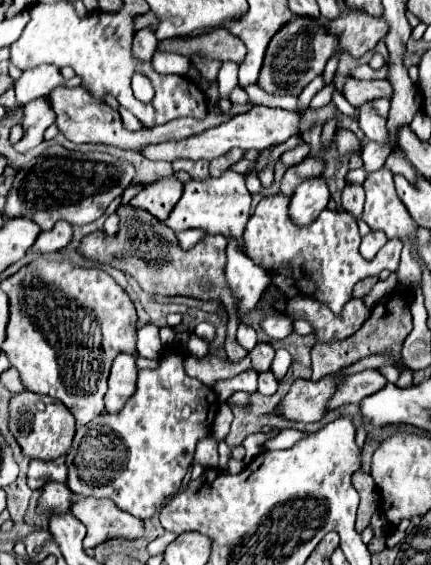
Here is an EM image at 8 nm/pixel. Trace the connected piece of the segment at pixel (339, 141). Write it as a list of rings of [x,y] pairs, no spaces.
[[[339,128],[337,134],[335,134],[335,144],[337,144],[337,152],[341,156],[345,154],[353,154],[353,152],[359,152],[361,150],[361,140],[351,132],[351,130],[345,130],[345,128]]]

